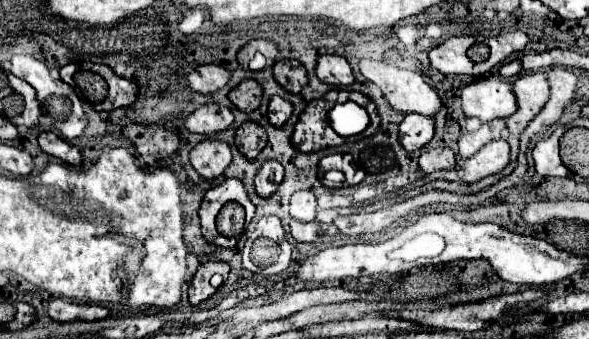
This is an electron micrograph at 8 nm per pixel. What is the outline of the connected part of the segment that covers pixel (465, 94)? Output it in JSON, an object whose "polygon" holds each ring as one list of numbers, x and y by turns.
{"polygon":[[479,79,461,89,463,113,467,117,479,117,483,123,497,117,507,119,517,109,517,97,509,81]]}

